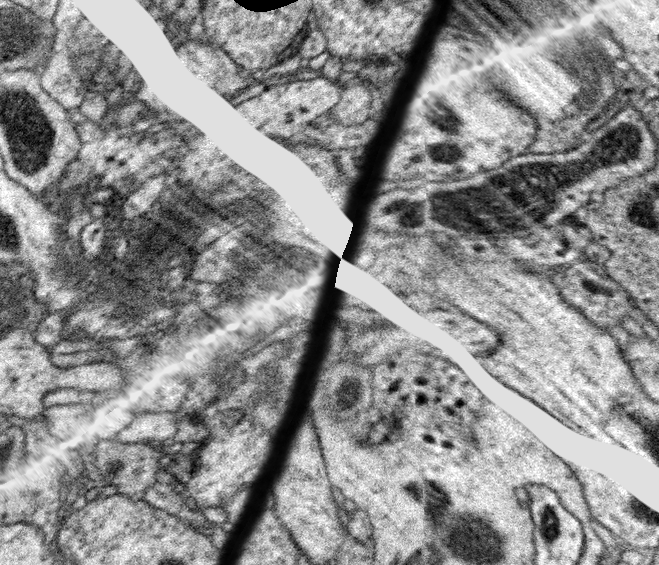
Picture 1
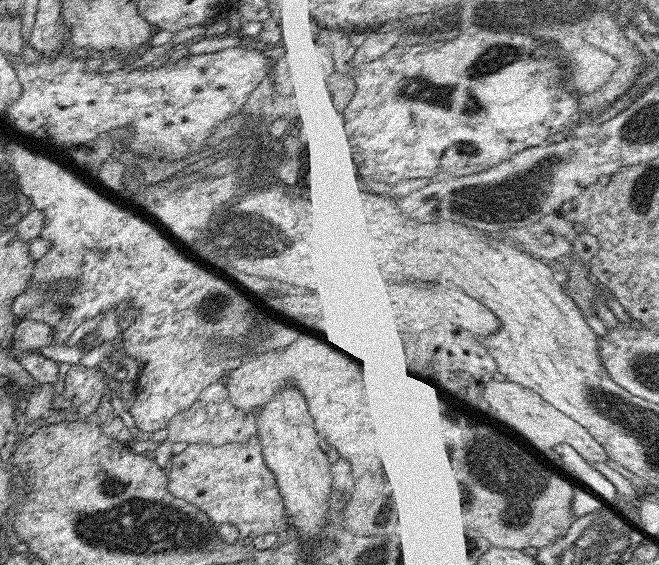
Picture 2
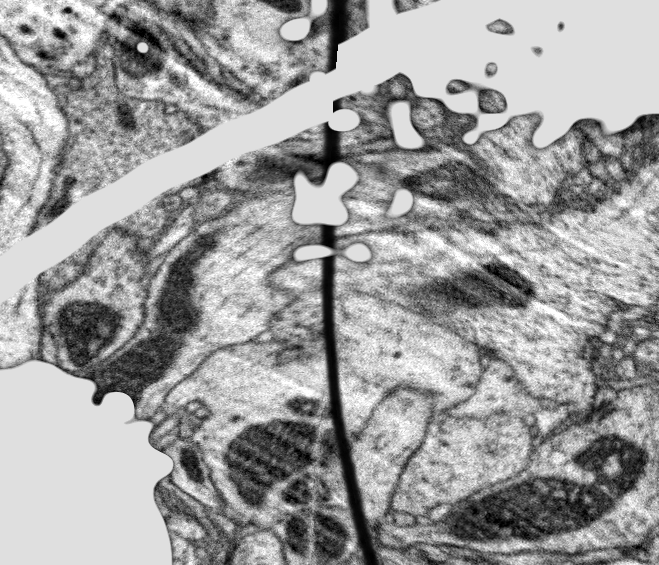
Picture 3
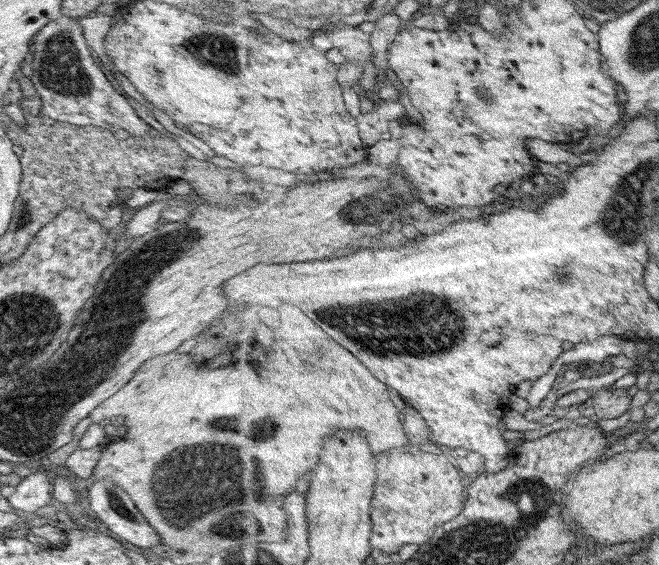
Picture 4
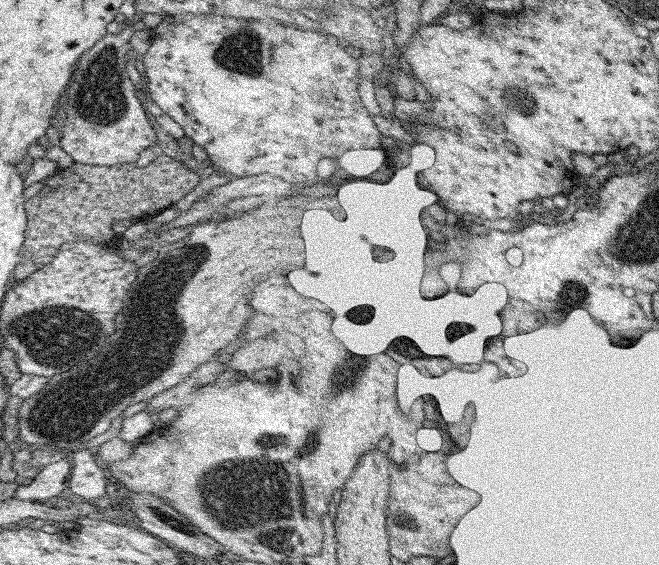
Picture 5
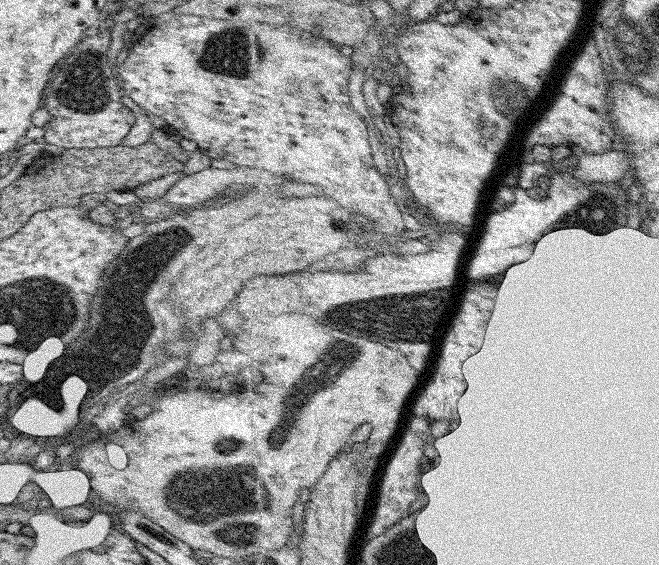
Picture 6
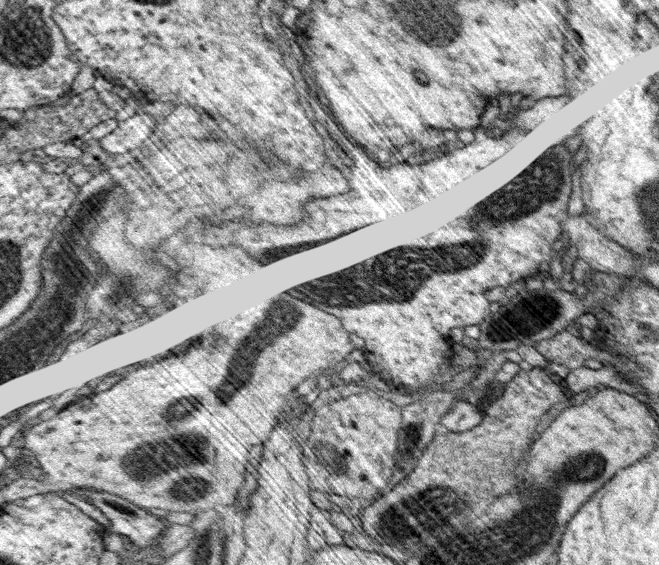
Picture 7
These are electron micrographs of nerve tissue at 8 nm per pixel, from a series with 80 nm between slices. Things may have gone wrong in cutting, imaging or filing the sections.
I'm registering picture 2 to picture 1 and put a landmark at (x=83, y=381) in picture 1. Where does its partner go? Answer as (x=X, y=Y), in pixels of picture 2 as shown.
(x=54, y=294)

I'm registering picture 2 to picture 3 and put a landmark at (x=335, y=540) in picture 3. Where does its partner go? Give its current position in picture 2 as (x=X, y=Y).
(x=367, y=564)

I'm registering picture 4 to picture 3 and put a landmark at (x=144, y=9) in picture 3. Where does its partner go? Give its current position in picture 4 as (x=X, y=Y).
(x=63, y=35)

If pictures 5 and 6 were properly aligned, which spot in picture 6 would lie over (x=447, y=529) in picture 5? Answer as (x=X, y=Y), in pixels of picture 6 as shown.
(x=385, y=507)

